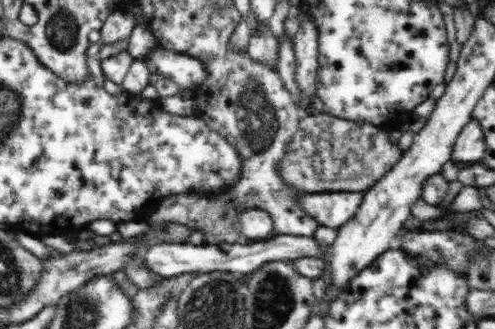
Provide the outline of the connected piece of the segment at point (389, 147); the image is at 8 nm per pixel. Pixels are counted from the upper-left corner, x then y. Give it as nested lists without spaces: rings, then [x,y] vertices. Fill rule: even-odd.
[[[321,113],[304,115],[284,156],[281,176],[297,189],[317,192],[365,192],[402,158],[403,152],[388,138],[388,129]]]

